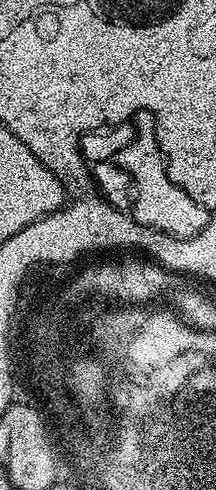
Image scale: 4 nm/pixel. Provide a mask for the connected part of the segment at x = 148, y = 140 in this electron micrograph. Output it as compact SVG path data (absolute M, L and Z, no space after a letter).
M142 126L137 136L115 155L115 163L129 175L132 183L132 194L135 196L131 207L132 218L145 227L167 233L173 239L188 238L191 232L185 228L185 203L191 213L198 211L198 204L192 201L187 203L184 189L175 181L171 181L167 160L163 154L162 136L156 126L148 126Z

